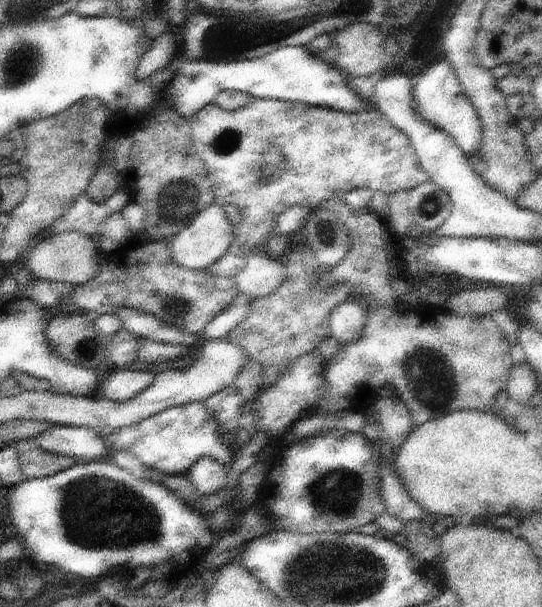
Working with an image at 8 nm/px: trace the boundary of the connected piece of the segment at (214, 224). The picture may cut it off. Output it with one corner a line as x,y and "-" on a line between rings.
214,202
200,211
199,215
196,215
195,219
183,228
183,231
171,238
171,257
181,267
206,269
217,263
227,253
235,239
235,234
235,227
231,225
231,219
227,217
224,207

